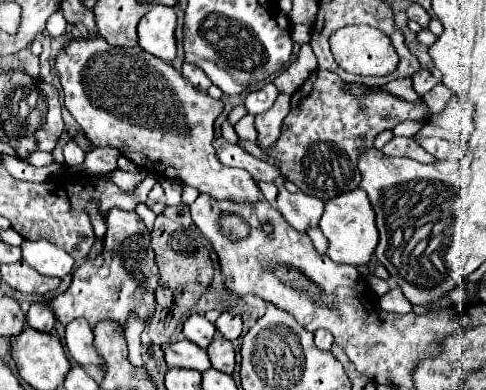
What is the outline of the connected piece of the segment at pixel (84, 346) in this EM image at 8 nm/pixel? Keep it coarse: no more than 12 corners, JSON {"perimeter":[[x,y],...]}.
{"perimeter":[[79,318],[65,326],[69,356],[81,366],[105,368],[93,348],[93,328]]}

